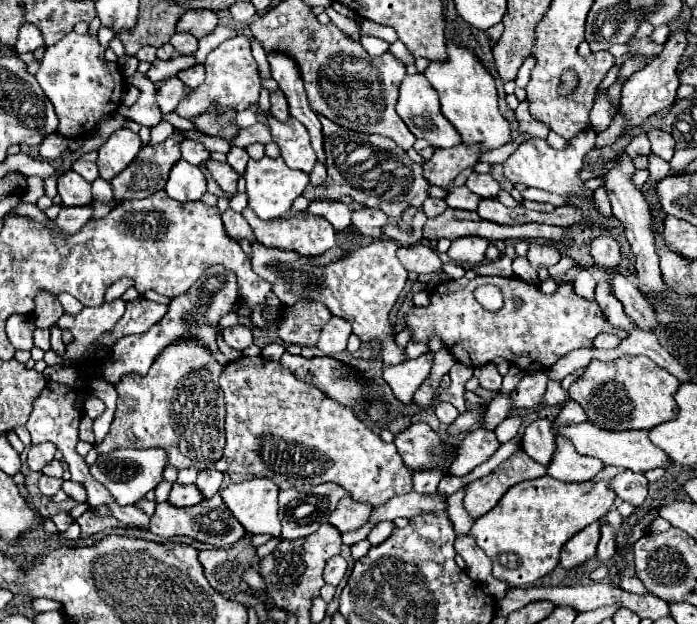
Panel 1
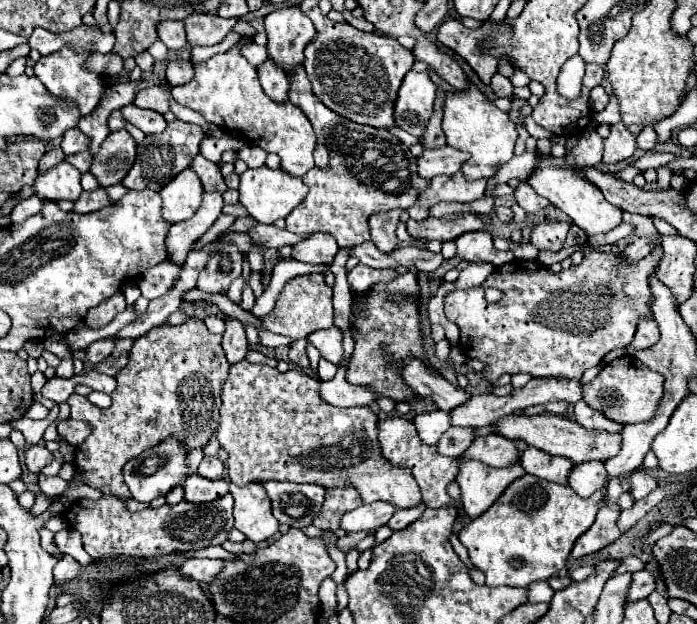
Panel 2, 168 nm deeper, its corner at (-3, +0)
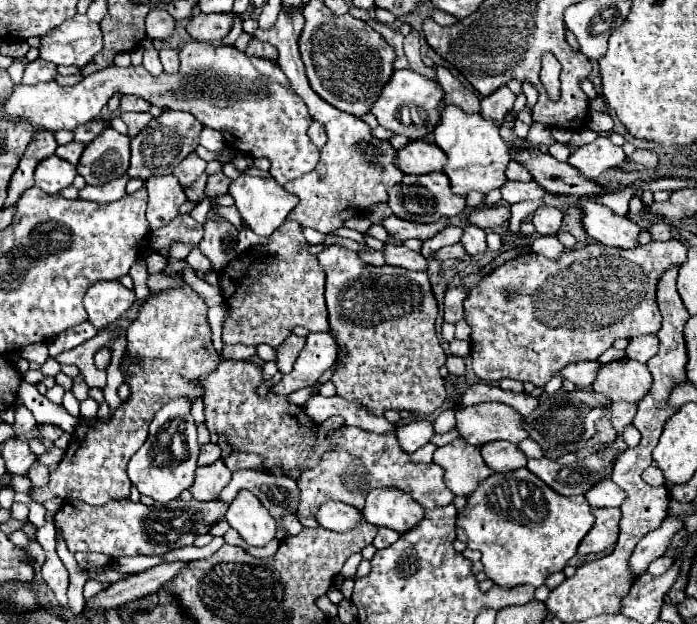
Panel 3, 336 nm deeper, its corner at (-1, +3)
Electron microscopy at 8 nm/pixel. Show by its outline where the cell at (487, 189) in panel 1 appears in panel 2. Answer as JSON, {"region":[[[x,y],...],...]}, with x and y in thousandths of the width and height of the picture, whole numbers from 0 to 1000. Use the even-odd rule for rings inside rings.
{"region":[[[650,279],[644,282],[624,282],[615,298],[601,308],[598,324],[584,333],[587,346],[593,353],[610,353],[615,349],[615,333],[630,327],[630,324],[679,324],[684,317],[693,314],[699,301],[699,288],[679,288],[676,295],[670,295],[664,288],[664,282]]]}

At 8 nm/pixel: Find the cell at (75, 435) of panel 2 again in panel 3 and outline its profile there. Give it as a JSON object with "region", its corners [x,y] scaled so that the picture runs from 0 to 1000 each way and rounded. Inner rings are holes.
{"region":[[[56,681],[56,697],[59,697],[62,704],[67,704],[67,707],[79,707],[79,704],[85,704],[90,694],[93,694],[93,691],[90,691],[88,684],[82,684],[82,681]]]}

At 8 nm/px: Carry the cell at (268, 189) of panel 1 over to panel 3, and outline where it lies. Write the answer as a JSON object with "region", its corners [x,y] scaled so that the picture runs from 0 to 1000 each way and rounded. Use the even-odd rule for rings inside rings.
{"region":[[[343,280],[329,300],[329,313],[337,319],[337,329],[346,341],[346,348],[352,351],[352,357],[357,361],[357,367],[374,380],[389,377],[409,354],[415,338],[426,329],[426,313],[406,303],[397,290],[392,290],[392,284],[380,287],[380,284]]]}

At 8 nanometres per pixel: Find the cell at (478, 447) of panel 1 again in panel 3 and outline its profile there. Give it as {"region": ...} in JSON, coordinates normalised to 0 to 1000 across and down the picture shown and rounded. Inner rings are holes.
{"region":[[[704,707],[704,710],[690,713],[687,720],[690,720],[696,742],[707,755],[716,755],[716,758],[753,748],[753,742],[756,742],[753,726],[733,707]]]}

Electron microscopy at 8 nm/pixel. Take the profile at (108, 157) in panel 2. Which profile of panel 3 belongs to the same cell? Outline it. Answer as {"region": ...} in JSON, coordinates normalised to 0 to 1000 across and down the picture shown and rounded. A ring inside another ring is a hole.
{"region":[[[154,204],[133,229],[122,236],[110,274],[128,296],[151,296],[154,290],[182,277],[185,245],[185,220]]]}

